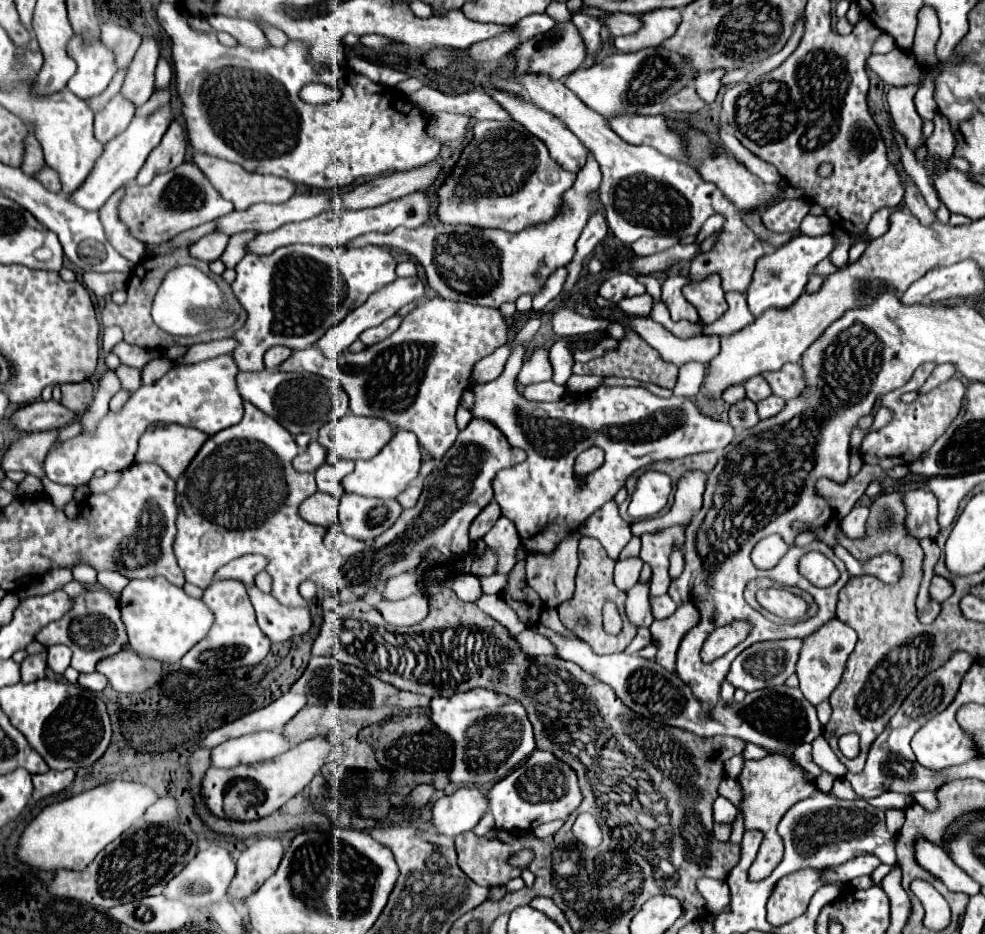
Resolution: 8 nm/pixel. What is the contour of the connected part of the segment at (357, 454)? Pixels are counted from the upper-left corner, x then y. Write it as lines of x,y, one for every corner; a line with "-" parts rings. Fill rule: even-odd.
348,413
342,419
326,423
318,433
318,441
328,449
328,461
330,463
336,463
336,461
342,461
342,459
352,459
352,461
372,459
374,455
378,455
382,451
382,447
392,439
392,435
396,435
396,431
398,429
384,419
356,417
356,415

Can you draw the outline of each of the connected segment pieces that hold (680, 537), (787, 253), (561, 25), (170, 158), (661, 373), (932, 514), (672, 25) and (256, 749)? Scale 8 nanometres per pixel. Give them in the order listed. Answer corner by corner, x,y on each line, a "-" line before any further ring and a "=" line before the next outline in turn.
672,527
666,531
660,531
656,535
642,535
642,551
640,559
650,563
652,567
652,585
650,595
658,597
668,591
668,555
672,551
672,545
680,545
684,541
684,527
=
832,233
824,237
804,237
796,235
776,251
762,255
756,263
752,283
746,289
746,301
750,307
750,313
754,317
760,317
770,307
790,307
804,291
804,285
808,283
808,275
816,263
826,259
830,251
834,249
834,237
=
556,3
546,9
546,15
556,21
554,29
540,37
532,37
532,41
526,41
514,53
520,55
520,73
548,73
552,79
564,79
582,65
586,57
586,43
570,17
556,17
=
174,121
168,131
164,133
160,145
148,155
148,161
144,163
144,169
140,169
136,181
140,185
148,185
156,175
166,173
168,169
174,169
184,161
186,155
186,133
184,127
=
626,327
626,339
620,341
618,351
606,351
604,357
600,359
592,359
588,363
574,363
574,373
578,375
598,375
598,377
634,377
642,383
656,383
660,387
672,389
678,377
678,367
672,363
664,363
660,353
656,349
652,349
644,339
636,337
636,333
632,333
=
918,489
918,491
908,491
904,495
904,503
908,509
908,517
906,517
906,525
908,531
918,537
930,537
934,539
940,531
940,525
936,521
938,517
938,501
930,491
=
656,9
656,13
646,13
642,17
644,29
632,37
616,37
614,47
622,53
636,53
648,47
658,47
662,41
672,37
682,21
678,9
=
260,731
250,733
238,739
230,739
212,749
212,765
214,767
236,767
236,765
252,765
260,761
274,759
290,749
288,739
282,733

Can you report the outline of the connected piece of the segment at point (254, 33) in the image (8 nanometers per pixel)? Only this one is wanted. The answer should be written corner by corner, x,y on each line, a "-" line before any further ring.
212,15
212,17
208,17
208,23
212,25
214,31
230,33
242,45
248,45
252,49
264,47
264,35
258,35
258,25
254,21
246,21
246,19
238,19
238,17
224,17
224,15

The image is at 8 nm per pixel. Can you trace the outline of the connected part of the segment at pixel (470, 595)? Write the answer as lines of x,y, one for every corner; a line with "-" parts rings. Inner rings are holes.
455,573
451,578
447,578
445,583
462,601
476,601
482,597
478,578
469,573

